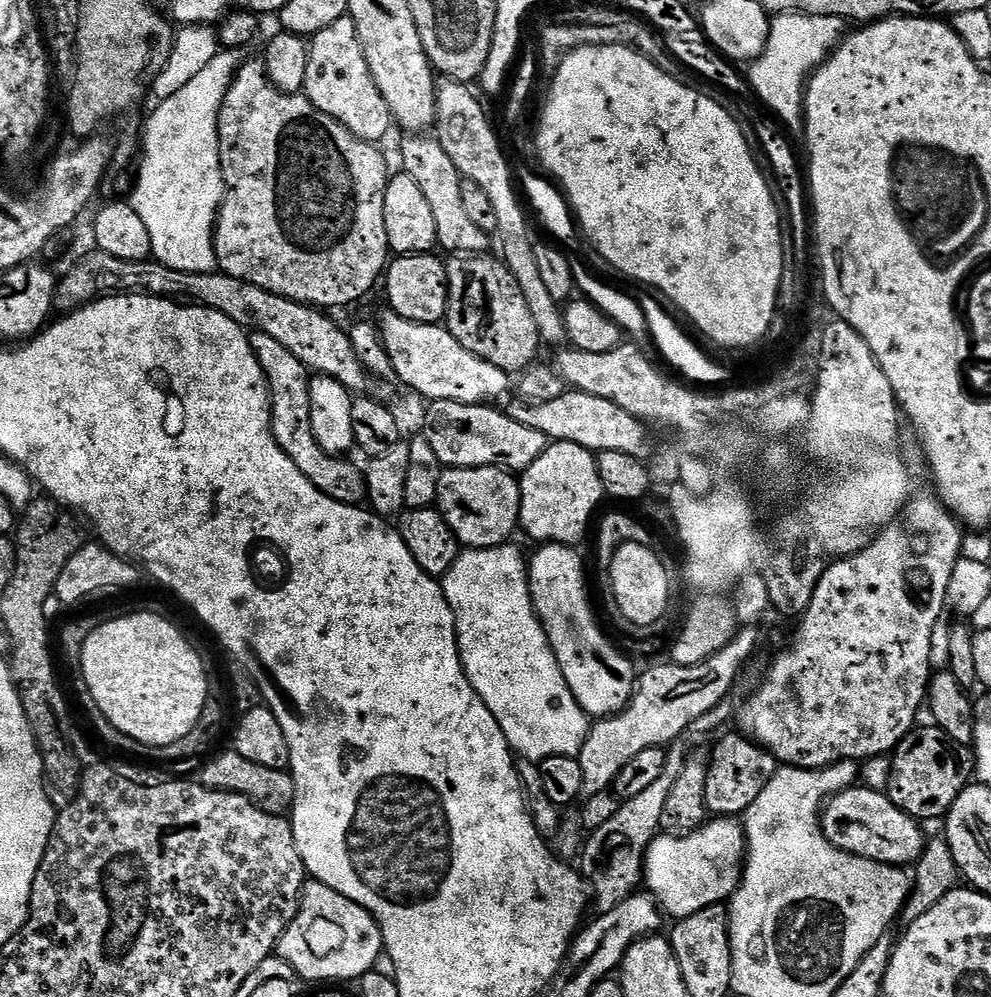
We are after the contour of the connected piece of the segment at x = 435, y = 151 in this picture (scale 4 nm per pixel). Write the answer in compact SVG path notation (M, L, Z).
M408 134L400 144L399 167L414 183L422 189L422 194L428 201L434 222L438 229L437 245L448 254L484 254L489 251L489 233L478 230L473 220L467 216L464 203L462 202L462 182L464 177L460 175L458 167L454 166L453 159L443 150L437 137L432 134Z

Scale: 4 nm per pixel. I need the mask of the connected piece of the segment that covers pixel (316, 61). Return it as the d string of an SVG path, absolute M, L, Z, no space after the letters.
M349 15L338 18L338 22L326 26L326 30L311 37L308 44L308 62L302 92L315 108L322 110L322 114L326 114L337 120L342 126L346 126L346 130L350 130L350 134L354 134L360 140L380 142L388 131L393 131L394 121L386 106L386 98L382 98L382 94L378 94L378 86L374 86L370 66L366 66L366 54L362 54L356 27Z

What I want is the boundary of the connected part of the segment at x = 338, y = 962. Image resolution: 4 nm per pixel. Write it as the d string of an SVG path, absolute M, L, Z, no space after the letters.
M309 879L300 897L298 914L282 934L278 945L279 959L285 960L297 977L303 980L352 980L359 981L373 971L384 939L376 919L358 902L350 902L338 890L330 890L322 882Z

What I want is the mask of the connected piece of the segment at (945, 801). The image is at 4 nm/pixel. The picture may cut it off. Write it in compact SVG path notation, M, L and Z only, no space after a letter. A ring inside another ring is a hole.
M917 727L891 753L892 769L888 775L886 795L906 815L917 822L947 817L958 794L967 788L974 776L974 760L969 749L956 744L942 729Z

